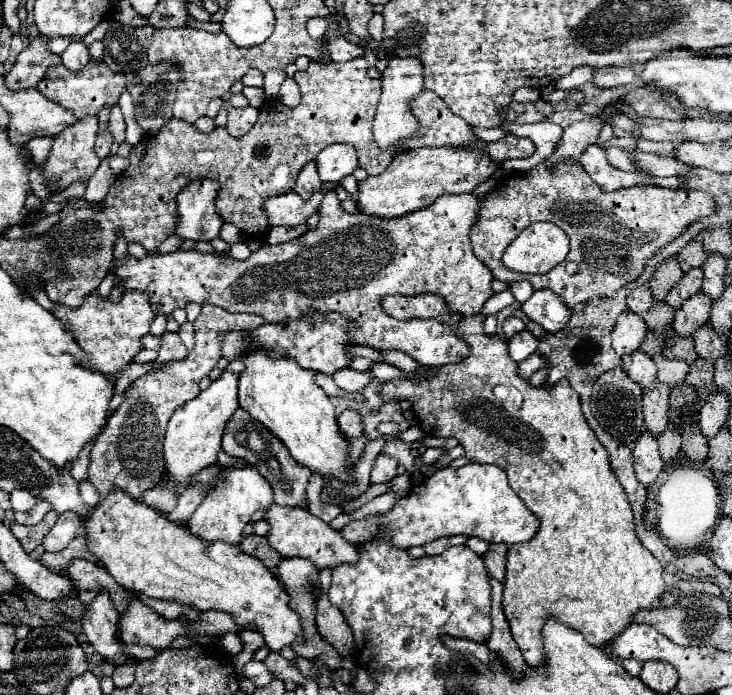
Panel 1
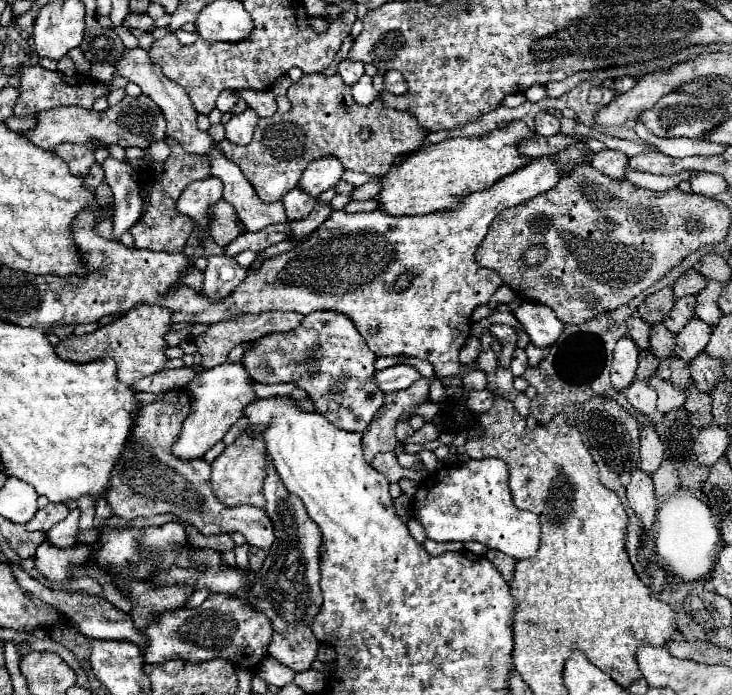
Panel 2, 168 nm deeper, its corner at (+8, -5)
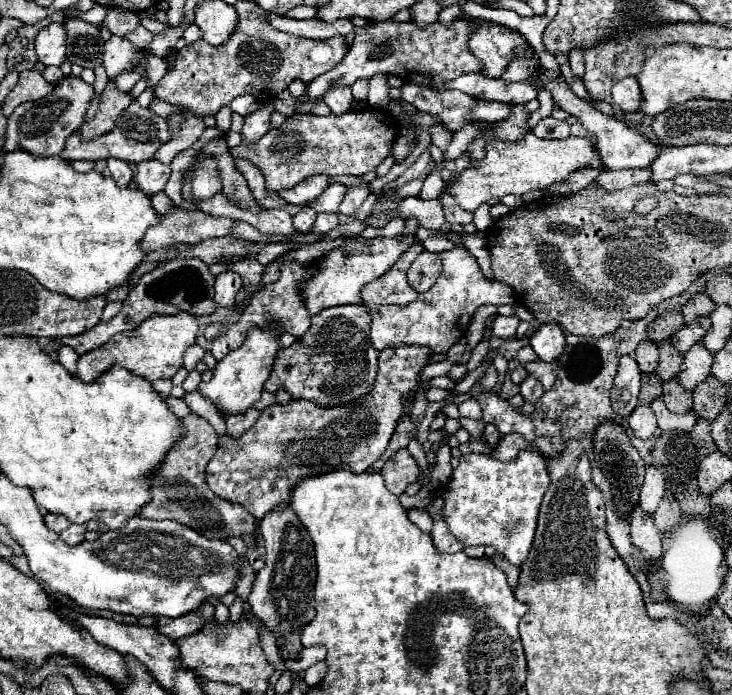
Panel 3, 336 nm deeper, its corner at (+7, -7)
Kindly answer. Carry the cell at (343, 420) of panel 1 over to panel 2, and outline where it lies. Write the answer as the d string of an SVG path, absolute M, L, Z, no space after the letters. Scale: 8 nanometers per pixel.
M311 312L305 316L303 324L291 332L285 334L267 334L261 340L253 342L255 346L247 350L243 356L243 366L251 374L251 378L259 384L279 384L279 382L291 382L307 392L307 396L313 402L315 412L321 412L331 424L335 424L339 430L345 432L363 432L367 430L373 414L383 406L383 392L373 382L375 378L375 356L371 354L367 342L363 336L355 330L353 320L347 314L341 312Z

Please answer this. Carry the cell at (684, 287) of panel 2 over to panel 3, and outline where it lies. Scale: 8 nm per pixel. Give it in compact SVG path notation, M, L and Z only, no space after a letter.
M696 292L692 294L692 298L682 306L682 316L684 316L684 322L690 324L694 322L698 316L708 316L714 308L714 302L710 300L710 296L706 292Z

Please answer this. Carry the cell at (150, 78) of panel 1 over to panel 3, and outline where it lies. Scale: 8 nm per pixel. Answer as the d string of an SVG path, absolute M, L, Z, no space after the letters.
M136 100L118 116L114 130L94 136L92 140L82 140L80 130L68 136L66 148L60 152L60 158L64 160L100 160L100 158L118 158L118 160L128 160L128 162L142 162L150 160L154 152L160 148L160 144L168 142L172 136L166 128L166 120L152 112L150 108L142 108Z

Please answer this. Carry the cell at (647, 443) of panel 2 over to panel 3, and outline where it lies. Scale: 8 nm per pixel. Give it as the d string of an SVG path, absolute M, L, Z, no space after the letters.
M648 464L646 466L646 478L644 484L640 488L640 506L644 508L644 512L654 514L654 510L658 508L658 502L662 500L666 490L666 478L662 468Z

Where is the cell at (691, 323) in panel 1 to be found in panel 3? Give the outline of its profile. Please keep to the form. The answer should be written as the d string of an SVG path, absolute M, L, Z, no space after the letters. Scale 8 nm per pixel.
M700 342L690 348L690 352L684 354L682 368L678 372L678 380L686 390L694 390L698 382L702 382L710 374L710 364L714 360L714 354L708 352L708 348Z

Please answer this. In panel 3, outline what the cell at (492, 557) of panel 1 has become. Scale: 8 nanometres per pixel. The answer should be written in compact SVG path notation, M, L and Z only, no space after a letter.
M500 558L498 562L496 562L496 566L508 576L508 584L514 588L516 584L518 584L518 576L520 576L520 568L516 568L516 566L512 566L506 558Z

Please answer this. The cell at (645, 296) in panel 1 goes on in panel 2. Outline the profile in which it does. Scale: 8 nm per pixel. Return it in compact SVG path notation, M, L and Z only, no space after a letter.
M631 316L627 324L629 324L629 336L635 342L635 346L639 350L649 350L649 330L651 330L651 326L647 322L639 320L637 316Z

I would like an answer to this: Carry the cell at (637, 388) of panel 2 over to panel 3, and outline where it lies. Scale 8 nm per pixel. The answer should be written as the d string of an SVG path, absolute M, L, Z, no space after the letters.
M638 404L634 412L628 416L628 426L638 438L658 436L658 424L652 408L648 404Z

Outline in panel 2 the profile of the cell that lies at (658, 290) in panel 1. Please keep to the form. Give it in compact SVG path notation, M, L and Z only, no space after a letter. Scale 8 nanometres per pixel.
M663 288L661 292L655 292L655 294L647 296L639 304L639 318L645 320L647 324L663 322L665 314L669 314L669 310L673 308L673 302L675 302L673 288Z

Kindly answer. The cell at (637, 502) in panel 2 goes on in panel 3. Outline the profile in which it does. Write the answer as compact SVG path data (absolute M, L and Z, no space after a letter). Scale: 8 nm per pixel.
M636 504L632 508L630 514L630 534L632 534L632 542L636 548L648 552L650 558L660 558L662 556L662 534L654 524L654 518L650 514L646 514L640 504Z

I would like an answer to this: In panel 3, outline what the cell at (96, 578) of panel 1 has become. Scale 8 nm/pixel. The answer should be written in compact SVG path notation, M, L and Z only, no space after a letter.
M204 602L196 612L188 612L188 614L182 614L178 618L158 616L154 628L160 634L176 640L178 636L190 636L190 632L198 632L198 628L212 616L214 616L214 606L210 602Z

